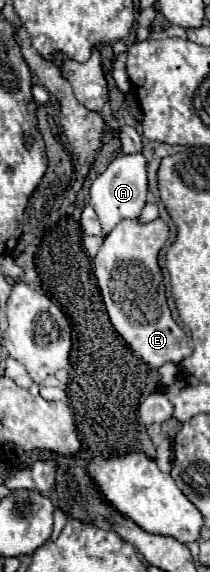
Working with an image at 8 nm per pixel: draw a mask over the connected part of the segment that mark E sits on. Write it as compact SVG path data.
M137 219L121 221L105 237L103 247L95 257L93 269L109 321L113 323L117 333L127 341L127 345L131 345L133 353L155 369L159 369L165 363L177 365L193 353L187 333L181 331L181 327L171 317L165 299L163 277L157 263L157 253L165 245L167 235L169 227L161 219L155 219L145 225L141 225Z

